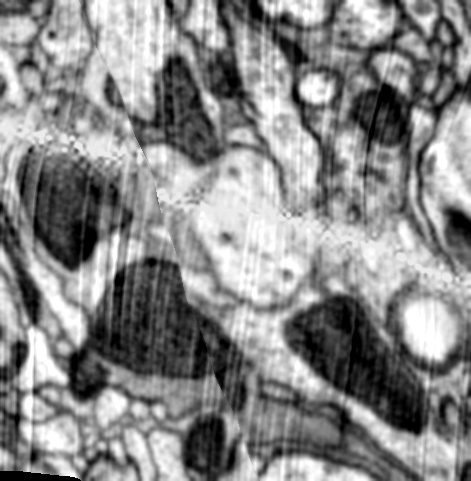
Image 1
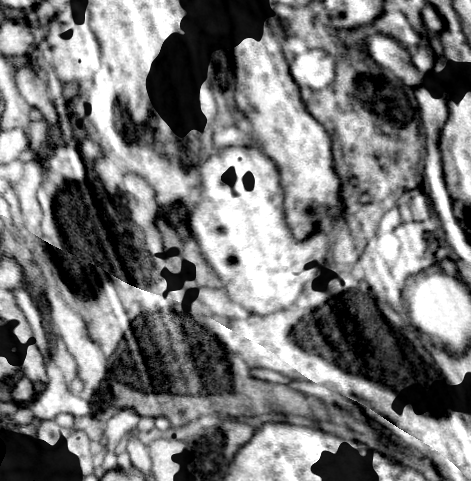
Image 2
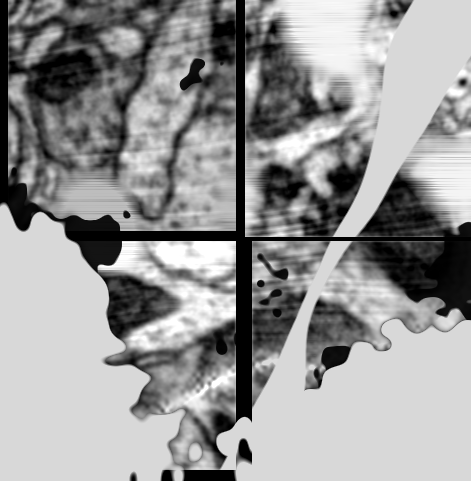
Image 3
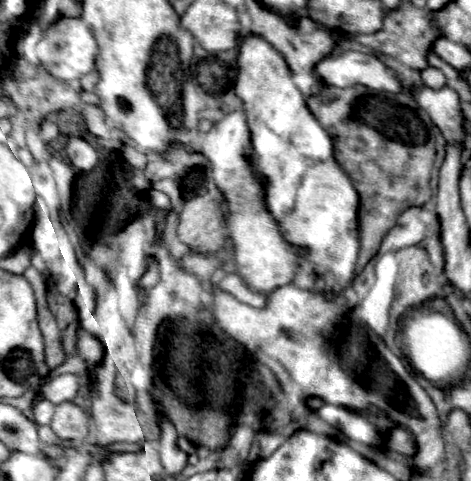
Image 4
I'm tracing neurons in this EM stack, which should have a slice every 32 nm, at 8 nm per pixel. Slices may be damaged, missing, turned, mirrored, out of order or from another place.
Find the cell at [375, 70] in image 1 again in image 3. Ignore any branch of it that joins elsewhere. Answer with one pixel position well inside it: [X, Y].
[53, 34]

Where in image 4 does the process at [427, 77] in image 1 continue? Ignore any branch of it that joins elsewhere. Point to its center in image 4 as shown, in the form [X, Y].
[432, 79]

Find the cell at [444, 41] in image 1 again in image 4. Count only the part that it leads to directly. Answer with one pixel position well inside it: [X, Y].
[455, 55]

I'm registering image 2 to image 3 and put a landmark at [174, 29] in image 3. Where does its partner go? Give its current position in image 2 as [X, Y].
[270, 56]

